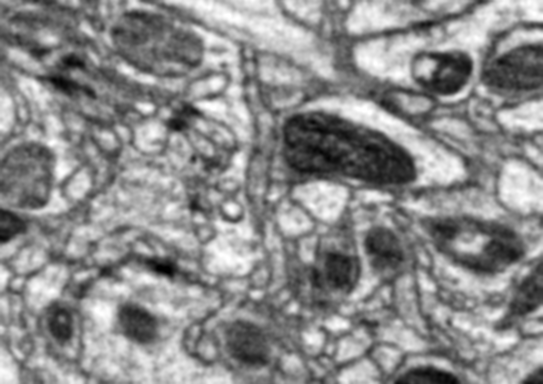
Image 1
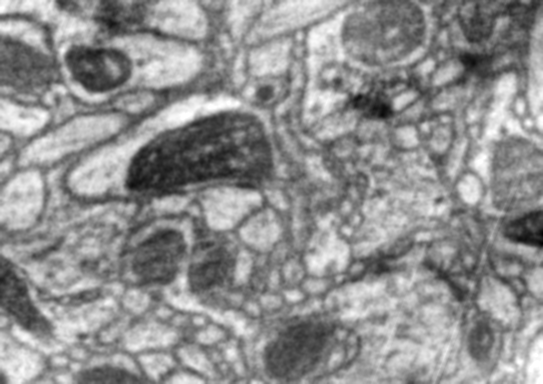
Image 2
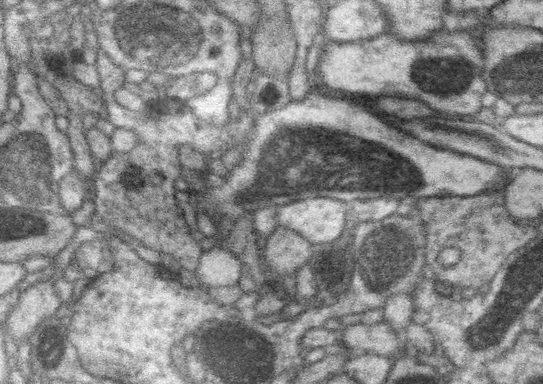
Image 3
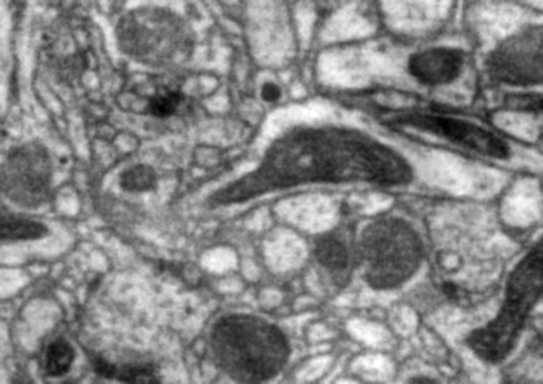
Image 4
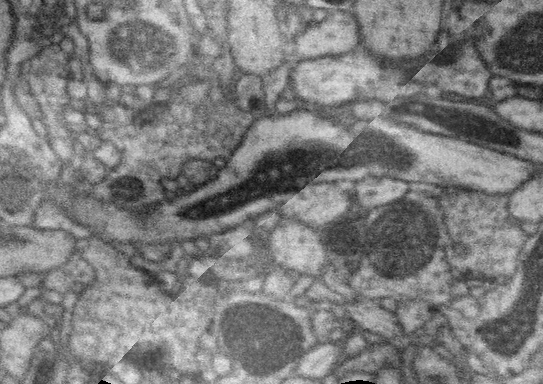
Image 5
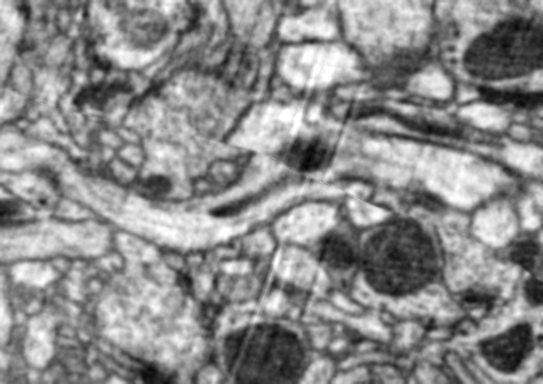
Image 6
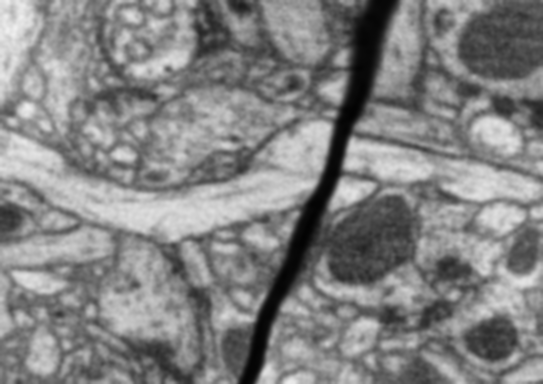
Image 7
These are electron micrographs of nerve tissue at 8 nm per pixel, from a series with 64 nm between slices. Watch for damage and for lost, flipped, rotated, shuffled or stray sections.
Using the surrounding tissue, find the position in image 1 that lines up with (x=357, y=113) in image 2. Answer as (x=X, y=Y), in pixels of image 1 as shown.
(x=191, y=119)

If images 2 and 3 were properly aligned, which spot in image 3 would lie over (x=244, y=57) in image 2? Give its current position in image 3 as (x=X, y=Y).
(x=298, y=57)

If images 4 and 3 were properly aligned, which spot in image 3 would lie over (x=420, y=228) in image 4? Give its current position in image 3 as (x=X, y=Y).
(x=423, y=227)

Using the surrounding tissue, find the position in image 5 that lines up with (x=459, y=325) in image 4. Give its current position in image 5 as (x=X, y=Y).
(x=471, y=314)

